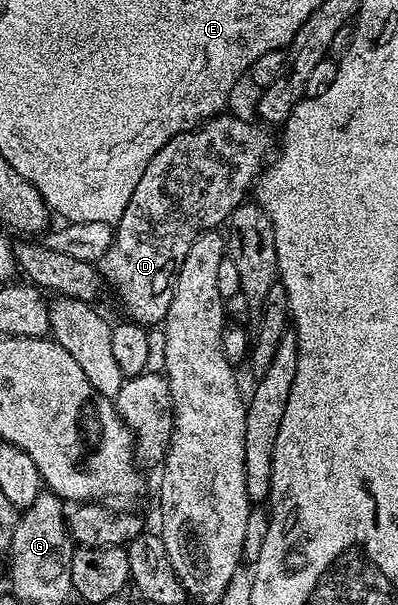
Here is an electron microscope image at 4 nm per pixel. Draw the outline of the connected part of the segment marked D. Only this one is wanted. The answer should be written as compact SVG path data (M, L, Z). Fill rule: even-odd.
M221 112L215 118L201 122L195 130L187 130L174 136L146 164L126 212L115 222L112 243L108 251L100 257L98 269L101 279L116 293L120 306L131 321L145 328L163 323L172 299L172 284L190 244L205 230L220 228L227 223L234 207L241 205L249 197L254 183L260 177L262 167L269 161L274 150L274 138L268 135L269 127L259 121L247 122L235 118L229 112Z

